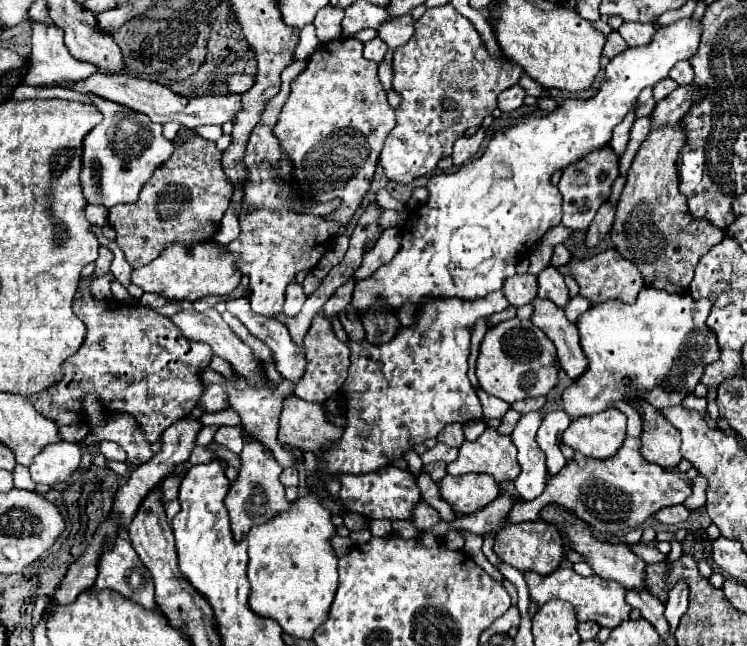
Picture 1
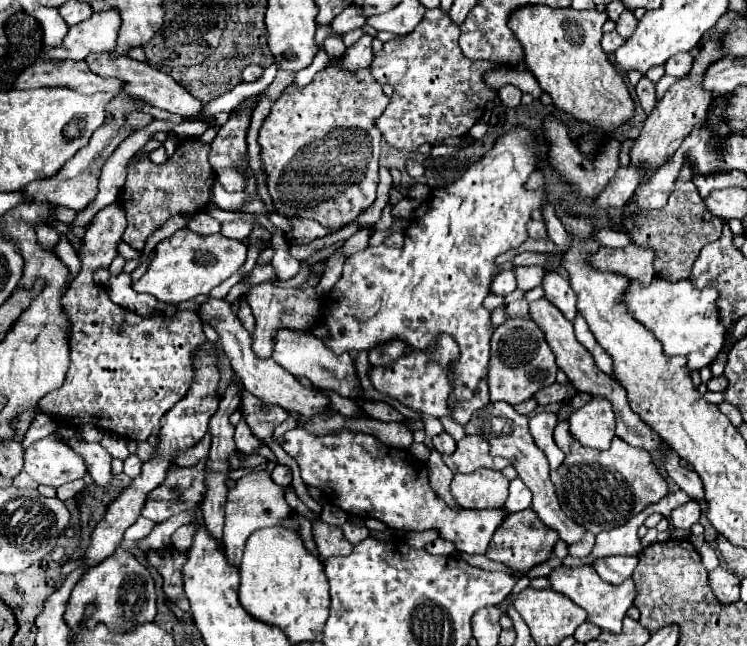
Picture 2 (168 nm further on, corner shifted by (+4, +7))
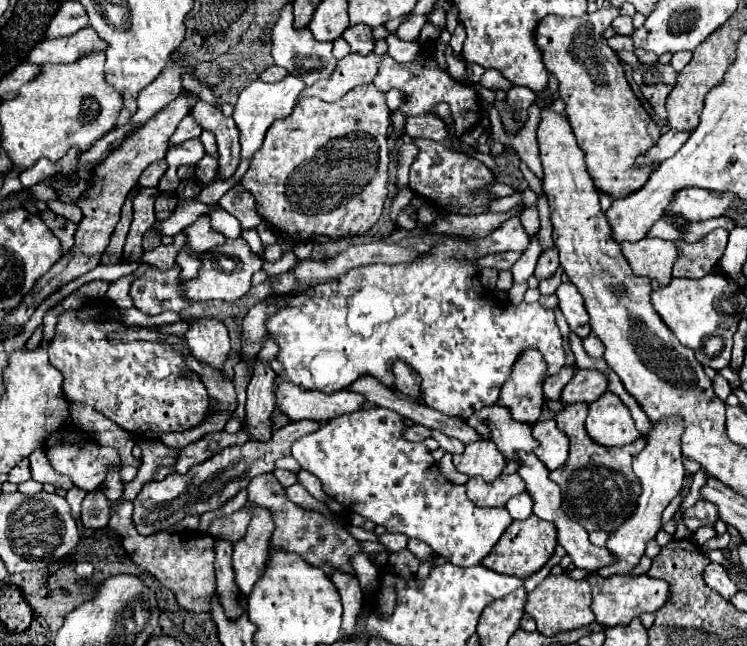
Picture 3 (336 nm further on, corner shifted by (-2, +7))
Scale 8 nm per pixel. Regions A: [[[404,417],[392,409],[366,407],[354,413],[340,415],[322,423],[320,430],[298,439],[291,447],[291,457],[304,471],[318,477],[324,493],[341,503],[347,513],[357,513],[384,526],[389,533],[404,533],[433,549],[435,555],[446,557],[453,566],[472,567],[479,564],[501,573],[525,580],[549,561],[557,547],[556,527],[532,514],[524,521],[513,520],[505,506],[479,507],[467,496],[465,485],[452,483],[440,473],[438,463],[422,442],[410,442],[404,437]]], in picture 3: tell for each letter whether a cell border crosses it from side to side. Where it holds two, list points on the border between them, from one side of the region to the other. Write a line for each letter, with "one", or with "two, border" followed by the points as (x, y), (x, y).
A: two, border (513, 520), (491, 550), (480, 561), (481, 563)

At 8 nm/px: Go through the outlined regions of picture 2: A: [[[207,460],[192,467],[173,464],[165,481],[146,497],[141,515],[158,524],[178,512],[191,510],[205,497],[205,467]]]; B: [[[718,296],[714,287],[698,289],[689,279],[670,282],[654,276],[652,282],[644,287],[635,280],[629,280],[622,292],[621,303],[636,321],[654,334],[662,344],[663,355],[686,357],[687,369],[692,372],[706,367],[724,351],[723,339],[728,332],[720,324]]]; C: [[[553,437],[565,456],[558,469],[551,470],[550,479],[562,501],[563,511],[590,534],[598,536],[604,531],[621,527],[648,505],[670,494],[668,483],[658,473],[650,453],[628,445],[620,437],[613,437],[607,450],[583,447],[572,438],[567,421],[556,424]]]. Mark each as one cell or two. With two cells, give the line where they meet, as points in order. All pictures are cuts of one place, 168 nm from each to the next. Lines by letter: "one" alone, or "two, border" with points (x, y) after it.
A: one
B: one
C: one

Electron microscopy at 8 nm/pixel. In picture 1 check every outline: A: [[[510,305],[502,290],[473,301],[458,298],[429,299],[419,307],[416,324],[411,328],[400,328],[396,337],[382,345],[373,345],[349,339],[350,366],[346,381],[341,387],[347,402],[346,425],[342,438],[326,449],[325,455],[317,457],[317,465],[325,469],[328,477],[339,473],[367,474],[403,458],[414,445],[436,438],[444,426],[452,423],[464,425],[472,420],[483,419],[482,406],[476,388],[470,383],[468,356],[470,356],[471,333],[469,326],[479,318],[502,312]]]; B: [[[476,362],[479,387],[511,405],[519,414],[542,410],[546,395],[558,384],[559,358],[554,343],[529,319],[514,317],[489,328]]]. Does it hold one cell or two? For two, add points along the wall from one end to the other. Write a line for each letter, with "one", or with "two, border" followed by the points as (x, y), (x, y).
A: one
B: two, border (545, 396), (526, 397), (510, 404)

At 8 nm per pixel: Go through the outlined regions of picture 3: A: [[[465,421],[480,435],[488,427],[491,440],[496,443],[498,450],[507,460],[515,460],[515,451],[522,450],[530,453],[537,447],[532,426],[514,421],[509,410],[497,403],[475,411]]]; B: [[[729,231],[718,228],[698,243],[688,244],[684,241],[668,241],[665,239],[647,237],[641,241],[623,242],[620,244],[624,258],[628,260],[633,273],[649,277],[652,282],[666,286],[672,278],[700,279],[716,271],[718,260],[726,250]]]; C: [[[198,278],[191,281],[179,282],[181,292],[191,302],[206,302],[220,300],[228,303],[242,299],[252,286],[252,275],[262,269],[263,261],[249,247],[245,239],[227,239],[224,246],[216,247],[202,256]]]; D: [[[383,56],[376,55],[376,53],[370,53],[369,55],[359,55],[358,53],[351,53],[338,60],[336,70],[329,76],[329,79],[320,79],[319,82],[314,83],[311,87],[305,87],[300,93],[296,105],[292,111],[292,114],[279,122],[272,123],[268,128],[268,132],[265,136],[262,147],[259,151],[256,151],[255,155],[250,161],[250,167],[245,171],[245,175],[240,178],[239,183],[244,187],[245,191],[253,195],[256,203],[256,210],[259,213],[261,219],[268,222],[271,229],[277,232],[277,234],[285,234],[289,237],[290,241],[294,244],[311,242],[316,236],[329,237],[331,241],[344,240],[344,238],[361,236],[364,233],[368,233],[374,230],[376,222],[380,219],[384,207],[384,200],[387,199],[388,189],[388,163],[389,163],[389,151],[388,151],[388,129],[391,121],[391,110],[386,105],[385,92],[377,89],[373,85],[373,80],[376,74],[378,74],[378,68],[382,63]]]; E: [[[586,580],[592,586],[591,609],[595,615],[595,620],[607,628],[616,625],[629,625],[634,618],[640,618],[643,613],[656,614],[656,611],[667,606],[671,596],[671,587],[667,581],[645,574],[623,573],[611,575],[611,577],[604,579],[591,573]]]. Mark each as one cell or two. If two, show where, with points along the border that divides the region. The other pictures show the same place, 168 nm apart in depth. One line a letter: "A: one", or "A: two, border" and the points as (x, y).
A: one
B: two, border (675, 242), (678, 248), (678, 257), (672, 266), (671, 275), (673, 277)
C: one
D: two, border (372, 84), (356, 86), (342, 98), (334, 101), (324, 101), (316, 96), (298, 100)
E: one

